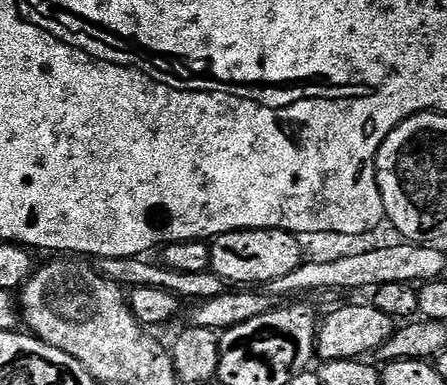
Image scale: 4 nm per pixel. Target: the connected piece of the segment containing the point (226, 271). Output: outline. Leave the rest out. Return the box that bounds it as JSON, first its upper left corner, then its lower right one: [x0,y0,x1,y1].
[211,231,303,285]

